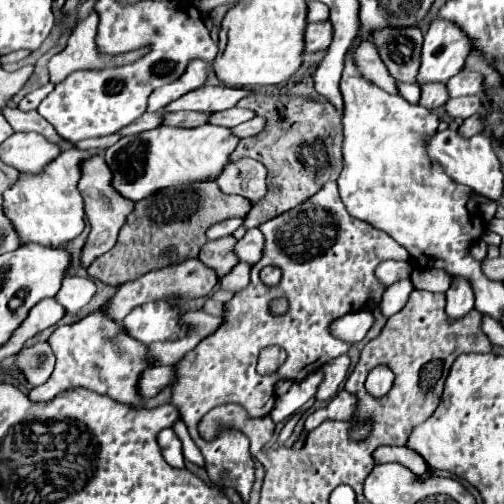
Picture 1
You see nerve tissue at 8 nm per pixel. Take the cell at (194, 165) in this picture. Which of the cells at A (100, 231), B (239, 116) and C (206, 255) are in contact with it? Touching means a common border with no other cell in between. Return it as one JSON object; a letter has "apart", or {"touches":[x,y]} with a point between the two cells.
{"A":{"touches":[111,180]},"B":{"touches":[218,125]},"C":"apart"}

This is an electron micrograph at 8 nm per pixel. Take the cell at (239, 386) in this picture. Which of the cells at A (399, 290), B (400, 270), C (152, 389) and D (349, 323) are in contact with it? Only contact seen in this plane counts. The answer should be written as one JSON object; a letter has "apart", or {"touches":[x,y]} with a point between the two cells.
{"A":{"touches":[381,295]},"B":{"touches":[383,260]},"C":{"touches":[172,375]},"D":{"touches":[334,319]}}

